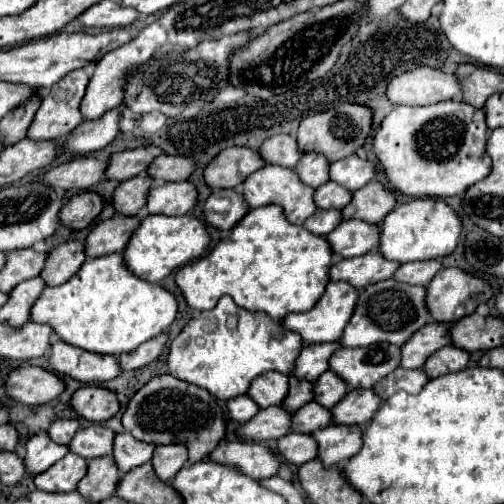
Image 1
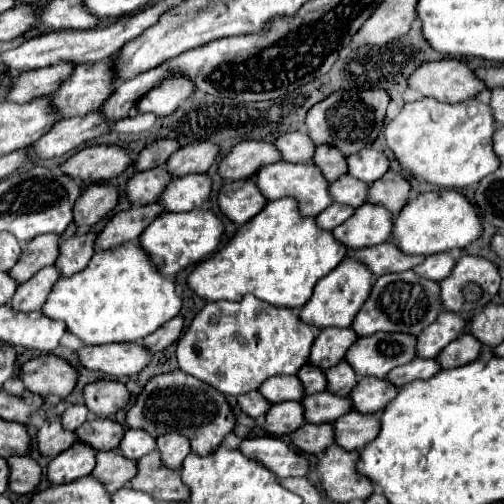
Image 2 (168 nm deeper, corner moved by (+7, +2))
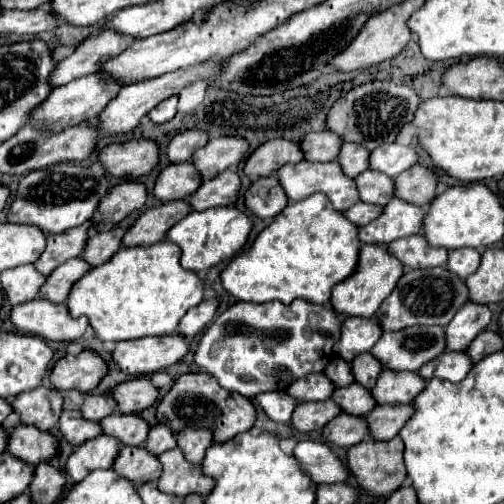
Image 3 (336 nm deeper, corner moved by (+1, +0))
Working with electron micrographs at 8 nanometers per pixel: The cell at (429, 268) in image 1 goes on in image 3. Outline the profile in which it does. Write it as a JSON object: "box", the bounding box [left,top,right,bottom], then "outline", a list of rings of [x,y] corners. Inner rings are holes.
{"box":[447,248,481,278],"outline":[[[459,248],[455,252],[449,252],[449,260],[447,260],[447,270],[457,274],[459,278],[467,278],[471,272],[475,272],[475,268],[479,266],[481,254],[479,250],[473,248]]]}

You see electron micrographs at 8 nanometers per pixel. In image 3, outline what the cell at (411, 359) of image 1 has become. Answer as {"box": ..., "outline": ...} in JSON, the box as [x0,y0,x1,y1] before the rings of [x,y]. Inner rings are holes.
{"box":[445,302,491,352],"outline":[[[467,302],[445,326],[445,346],[451,352],[463,352],[473,338],[491,322],[491,310],[487,306]]]}

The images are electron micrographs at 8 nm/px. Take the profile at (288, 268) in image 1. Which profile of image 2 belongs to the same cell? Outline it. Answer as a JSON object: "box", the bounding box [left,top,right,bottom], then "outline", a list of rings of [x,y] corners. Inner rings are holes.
{"box":[189,198,347,308],"outline":[[[295,198],[271,200],[215,256],[189,274],[189,286],[207,300],[241,300],[245,294],[253,294],[275,306],[301,308],[309,302],[317,280],[327,276],[345,254],[347,246],[319,228],[315,218],[301,216]]]}

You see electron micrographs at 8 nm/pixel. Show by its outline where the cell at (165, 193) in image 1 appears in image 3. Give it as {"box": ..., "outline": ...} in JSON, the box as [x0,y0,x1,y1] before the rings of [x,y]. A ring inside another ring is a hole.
{"box":[185,170,239,210],"outline":[[[235,170],[221,172],[213,180],[203,180],[201,186],[185,198],[193,210],[207,210],[215,206],[231,206],[239,194],[239,174]]]}

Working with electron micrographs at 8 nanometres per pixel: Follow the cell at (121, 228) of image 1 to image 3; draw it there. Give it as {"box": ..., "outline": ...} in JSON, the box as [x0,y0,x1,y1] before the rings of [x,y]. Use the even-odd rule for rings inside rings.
{"box":[123,200,189,246],"outline":[[[183,200],[165,202],[159,208],[145,210],[125,232],[123,246],[149,246],[165,238],[167,230],[189,214],[189,204]]]}

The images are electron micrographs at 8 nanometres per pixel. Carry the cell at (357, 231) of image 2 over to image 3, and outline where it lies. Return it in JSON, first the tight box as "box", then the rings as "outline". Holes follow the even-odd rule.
{"box":[359,198,425,244],"outline":[[[393,198],[381,212],[379,218],[375,218],[371,224],[359,228],[359,240],[361,244],[389,244],[397,238],[389,236],[411,236],[419,234],[419,224],[423,220],[425,208],[413,206],[405,200]]]}

